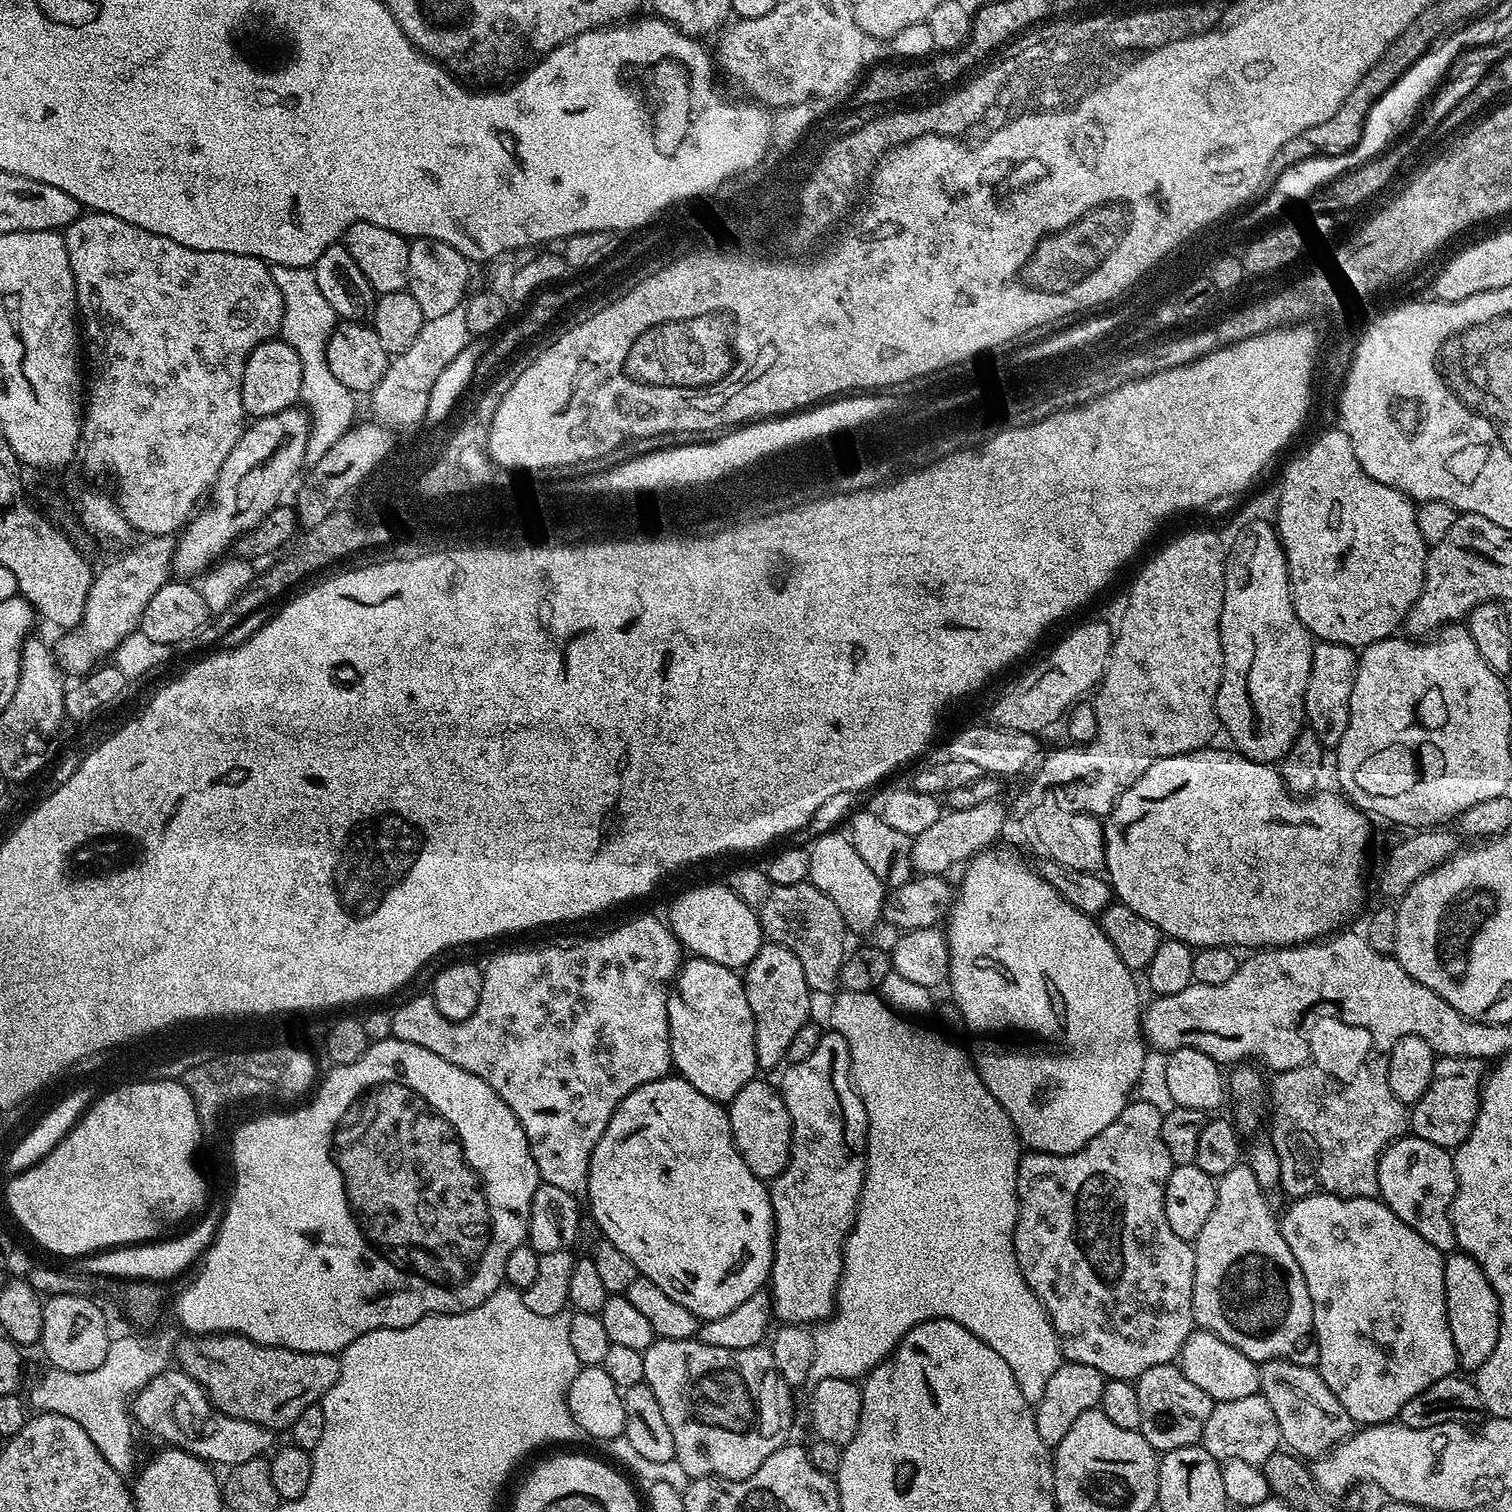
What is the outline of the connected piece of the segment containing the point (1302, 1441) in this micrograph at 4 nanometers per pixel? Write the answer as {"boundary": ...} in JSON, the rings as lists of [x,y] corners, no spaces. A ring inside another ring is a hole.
{"boundary":[[[1275,1359],[1261,1363],[1259,1369],[1259,1395],[1270,1402],[1270,1410],[1274,1410],[1274,1418],[1278,1418],[1281,1441],[1295,1455],[1301,1458],[1319,1458],[1331,1452],[1337,1444],[1343,1444],[1352,1435],[1354,1421],[1350,1414],[1346,1414],[1342,1402],[1330,1394],[1330,1386],[1326,1386],[1315,1367]]]}

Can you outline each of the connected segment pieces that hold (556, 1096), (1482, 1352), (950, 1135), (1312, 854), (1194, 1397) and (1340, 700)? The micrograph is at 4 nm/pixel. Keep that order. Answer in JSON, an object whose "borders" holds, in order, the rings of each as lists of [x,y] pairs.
{"borders":[[[[636,916],[601,936],[592,936],[589,940],[580,940],[569,948],[560,944],[548,944],[545,948],[516,948],[513,952],[500,952],[489,964],[483,965],[484,981],[482,982],[482,998],[478,998],[478,1010],[465,1020],[447,1020],[438,1014],[438,1006],[434,1006],[431,995],[416,996],[408,1000],[392,1015],[391,1039],[410,1042],[414,1046],[422,1046],[422,1050],[430,1050],[432,1056],[446,1058],[448,1064],[462,1066],[464,1072],[474,1074],[510,1106],[510,1110],[518,1118],[524,1128],[526,1142],[530,1146],[530,1154],[534,1158],[534,1166],[538,1166],[538,1174],[543,1183],[558,1186],[566,1190],[566,1194],[577,1198],[588,1195],[588,1171],[590,1158],[594,1154],[594,1146],[598,1146],[598,1138],[606,1130],[610,1118],[617,1106],[627,1098],[638,1086],[646,1082],[661,1080],[673,1071],[670,1054],[670,1026],[668,1025],[668,989],[676,979],[682,963],[682,945],[676,939],[671,927],[663,919],[656,916]]],[[[1459,1250],[1444,1256],[1444,1285],[1446,1286],[1446,1314],[1450,1322],[1450,1334],[1454,1338],[1456,1363],[1461,1369],[1475,1370],[1494,1354],[1494,1346],[1500,1341],[1500,1303],[1498,1294],[1494,1294],[1494,1286],[1490,1286],[1490,1278],[1472,1256]]],[[[890,974],[886,982],[882,982],[882,986],[878,986],[873,992],[837,991],[834,996],[836,1001],[828,1012],[827,1027],[842,1034],[850,1050],[852,1085],[856,1087],[856,1093],[860,1095],[860,1101],[868,1115],[868,1154],[864,1165],[862,1194],[856,1207],[856,1221],[852,1233],[844,1239],[844,1269],[840,1275],[840,1285],[836,1287],[836,1306],[832,1315],[815,1329],[814,1358],[813,1365],[809,1368],[808,1380],[815,1382],[826,1378],[846,1378],[859,1381],[873,1368],[877,1368],[887,1356],[891,1356],[899,1348],[902,1337],[914,1326],[927,1320],[953,1320],[958,1322],[958,1326],[966,1326],[966,1330],[970,1330],[974,1338],[982,1338],[982,1342],[986,1342],[990,1350],[1006,1358],[1006,1366],[1010,1366],[1010,1374],[1014,1374],[1014,1382],[1018,1382],[1022,1398],[1026,1398],[1026,1402],[1034,1406],[1042,1398],[1046,1382],[1050,1382],[1054,1370],[1060,1368],[1062,1353],[1060,1339],[1056,1336],[1042,1302],[1034,1294],[1034,1290],[1030,1290],[1026,1278],[1022,1278],[1022,1270],[1018,1266],[1014,1250],[1014,1230],[1020,1213],[1018,1166],[1022,1155],[1022,1141],[1017,1136],[1016,1128],[1010,1122],[1006,1110],[1002,1110],[998,1098],[994,1098],[994,1094],[990,1094],[990,1090],[982,1082],[973,1057],[969,1053],[967,1056],[956,1045],[959,1043],[953,1042],[935,1027],[927,1028],[932,996],[933,993],[918,986],[918,982],[906,982],[906,978]]],[[[1209,746],[1200,748],[1196,752],[1187,752],[1186,754],[1178,754],[1170,758],[1158,758],[1150,766],[1150,770],[1146,770],[1146,774],[1142,774],[1142,778],[1138,778],[1138,782],[1134,782],[1134,786],[1130,786],[1122,794],[1122,798],[1118,798],[1118,802],[1113,806],[1111,812],[1108,813],[1103,821],[1104,838],[1105,838],[1105,862],[1107,879],[1110,881],[1115,899],[1119,903],[1130,906],[1130,910],[1134,910],[1134,914],[1142,914],[1142,918],[1146,918],[1146,922],[1154,922],[1154,926],[1158,926],[1158,930],[1165,936],[1174,940],[1181,940],[1183,944],[1191,946],[1193,949],[1199,950],[1210,947],[1224,947],[1231,949],[1235,946],[1237,949],[1248,948],[1247,950],[1263,950],[1265,948],[1291,948],[1305,942],[1316,942],[1321,938],[1327,938],[1333,934],[1339,933],[1342,926],[1347,920],[1352,920],[1364,908],[1364,855],[1368,852],[1368,835],[1371,834],[1372,828],[1368,825],[1369,817],[1361,812],[1347,796],[1339,791],[1324,792],[1325,790],[1317,790],[1311,796],[1303,798],[1292,795],[1284,780],[1281,778],[1279,771],[1273,765],[1260,764],[1257,760],[1248,760],[1245,756],[1240,755],[1235,750],[1227,750],[1223,752],[1217,746]]],[[[1175,1363],[1150,1366],[1150,1370],[1142,1373],[1134,1383],[1138,1390],[1138,1402],[1142,1413],[1142,1422],[1138,1431],[1157,1453],[1163,1454],[1175,1448],[1190,1448],[1203,1441],[1206,1418],[1210,1418],[1214,1401],[1210,1398],[1210,1394],[1205,1394],[1199,1386],[1194,1386],[1194,1382],[1190,1382],[1190,1378],[1182,1374],[1180,1367]]],[[[1320,642],[1313,647],[1310,678],[1306,682],[1304,695],[1304,719],[1310,731],[1318,734],[1318,742],[1322,742],[1325,749],[1335,749],[1336,744],[1342,742],[1342,734],[1346,734],[1346,722],[1350,722],[1350,690],[1354,690],[1357,663],[1357,653],[1341,644]]]]}

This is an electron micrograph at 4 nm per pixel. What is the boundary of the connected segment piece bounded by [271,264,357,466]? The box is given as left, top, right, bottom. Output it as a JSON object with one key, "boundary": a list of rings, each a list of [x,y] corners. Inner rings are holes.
{"boundary":[[[271,265],[274,286],[282,294],[284,313],[282,326],[278,333],[279,339],[284,340],[298,354],[298,362],[302,362],[302,390],[299,403],[306,409],[310,423],[308,426],[308,449],[304,455],[305,465],[311,466],[353,427],[356,416],[357,397],[330,371],[326,362],[326,346],[328,339],[338,323],[334,306],[326,302],[322,290],[318,290],[318,278],[314,278],[312,268],[295,268],[294,266]]]}

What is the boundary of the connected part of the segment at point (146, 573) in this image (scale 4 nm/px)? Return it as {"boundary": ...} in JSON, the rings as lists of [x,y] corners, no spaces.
{"boundary":[[[144,536],[141,541],[141,544],[136,544],[133,546],[132,552],[122,553],[117,560],[110,561],[109,564],[101,570],[101,572],[99,569],[99,571],[93,575],[92,585],[90,586],[90,594],[86,598],[86,610],[82,614],[80,625],[74,629],[65,631],[63,635],[61,635],[64,637],[62,637],[58,642],[55,641],[54,651],[56,653],[56,662],[59,664],[61,672],[67,674],[69,677],[76,676],[72,678],[83,678],[87,676],[89,672],[93,671],[93,669],[95,669],[97,665],[101,663],[101,661],[103,661],[100,660],[103,658],[103,656],[111,657],[113,653],[115,653],[115,650],[119,644],[122,643],[128,635],[139,629],[140,623],[142,622],[142,610],[146,610],[146,606],[150,602],[150,598],[154,598],[154,594],[158,594],[158,590],[162,590],[162,586],[169,583],[170,577],[173,575],[172,559],[174,558],[174,550],[176,549],[176,540],[173,539],[172,536]]]}

